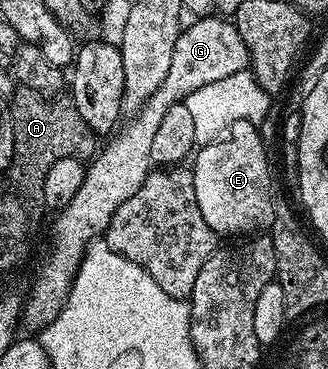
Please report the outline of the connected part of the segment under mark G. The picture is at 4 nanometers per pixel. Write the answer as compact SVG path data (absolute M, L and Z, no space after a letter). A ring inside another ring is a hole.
M197 17L190 21L192 23L189 26L187 23L181 29L174 44L174 54L170 56L170 68L162 84L158 84L158 92L146 100L143 108L129 121L132 123L115 135L116 142L110 143L105 150L103 147L91 159L84 171L82 188L74 192L74 200L70 200L67 208L55 215L52 243L48 246L52 255L37 268L36 279L32 282L32 295L28 294L23 303L22 322L32 332L47 328L56 319L58 312L62 312L88 243L99 239L107 231L114 212L118 212L118 208L122 208L122 204L126 204L126 200L130 200L130 196L142 188L149 170L154 166L154 135L162 124L162 116L166 116L174 104L198 92L198 88L206 88L206 84L214 84L214 80L226 80L226 76L234 76L234 72L249 69L248 49L235 21L228 19L227 22L224 18L216 17Z

